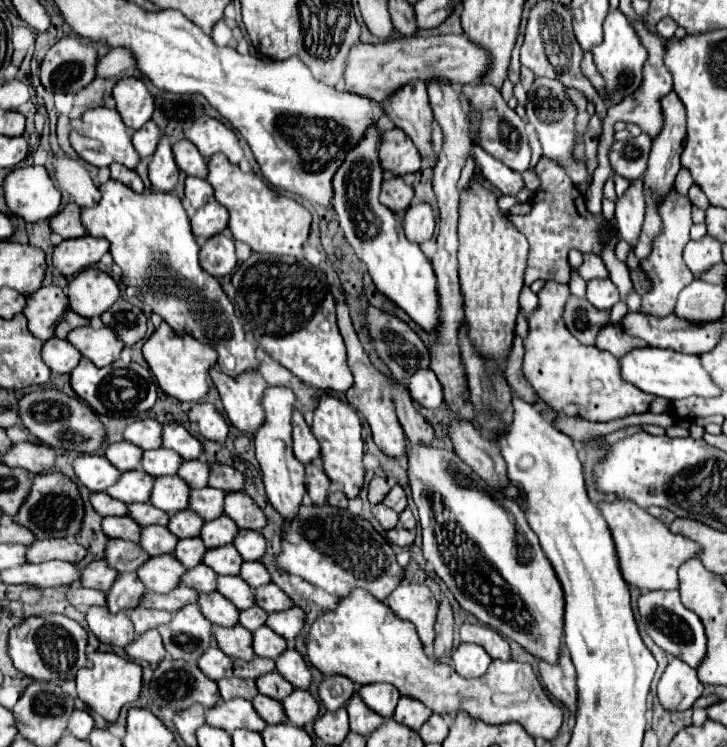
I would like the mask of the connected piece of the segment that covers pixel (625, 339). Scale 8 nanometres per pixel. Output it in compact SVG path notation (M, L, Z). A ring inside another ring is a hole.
M609 323L609 325L605 325L605 329L601 329L601 333L597 333L595 345L599 349L613 353L615 357L623 357L627 351L631 351L635 347L645 347L645 341L641 341L639 337L629 337L621 329L621 323Z

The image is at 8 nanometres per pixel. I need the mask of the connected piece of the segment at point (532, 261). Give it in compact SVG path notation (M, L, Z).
M541 157L537 163L537 175L541 177L541 187L531 199L531 213L527 215L509 215L511 223L527 237L529 241L529 261L525 269L525 285L531 285L535 279L553 279L557 283L569 283L569 249L579 249L581 253L601 253L601 225L603 215L591 215L585 207L581 191L573 185L563 167L551 159Z

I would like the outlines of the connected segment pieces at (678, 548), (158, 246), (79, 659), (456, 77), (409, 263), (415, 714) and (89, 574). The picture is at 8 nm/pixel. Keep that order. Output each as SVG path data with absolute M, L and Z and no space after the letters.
M621 499L613 503L599 501L597 507L611 529L617 561L621 565L621 575L625 577L625 581L631 585L637 585L641 591L677 589L679 585L677 569L685 561L697 557L699 545L683 535L671 533L665 523L651 517L647 511L639 509L637 505L633 505L633 501L621 501Z
M109 179L99 187L101 201L89 209L81 209L81 223L93 237L105 237L111 243L113 261L121 267L123 285L131 285L137 289L137 297L141 293L141 301L153 311L159 313L167 325L171 325L177 333L191 333L195 339L211 345L219 353L219 367L223 373L235 377L247 369L257 369L259 361L255 357L255 345L245 339L245 331L235 317L233 305L229 297L223 293L219 281L205 273L199 265L199 245L191 233L189 219L185 209L173 193L133 193L127 185Z
M61 613L27 617L21 623L13 625L9 631L9 657L15 669L35 681L61 683L67 679L75 679L77 671L89 665L85 657L85 647L87 647L85 629L77 621Z
M437 35L437 37L401 37L379 45L357 43L345 65L345 89L381 103L397 89L415 81L451 81L451 85L479 83L487 71L489 55L479 45L473 45L465 35Z
M371 127L359 141L359 145L347 153L345 163L339 167L333 179L333 207L349 245L353 247L355 255L367 265L375 287L393 303L397 303L423 331L427 331L431 337L437 337L439 297L437 277L433 273L431 261L423 255L417 243L411 243L405 237L401 219L379 203L383 169L377 157L377 135L379 131Z
M401 697L393 713L393 719L401 721L401 725L407 725L413 731L419 731L419 727L427 721L429 715L431 715L431 709L425 707L421 701L415 701L411 697Z
M105 559L93 561L83 569L83 585L99 591L109 591L117 577L119 575L115 573L115 569L109 569L109 565L105 565Z

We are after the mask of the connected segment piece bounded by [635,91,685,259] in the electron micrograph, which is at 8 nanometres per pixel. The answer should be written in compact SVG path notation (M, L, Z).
M671 91L669 95L663 97L661 101L663 105L663 115L665 115L665 125L661 129L661 133L653 139L653 147L651 147L651 155L649 155L649 167L645 171L645 199L647 199L647 211L645 211L645 223L643 223L643 229L641 229L641 237L639 237L639 243L635 247L635 255L639 259L647 257L651 253L651 241L653 237L659 235L661 231L661 217L657 213L657 203L661 197L667 195L667 191L671 189L671 185L675 183L675 177L677 177L677 171L681 169L681 149L683 149L683 143L685 143L685 107L681 105L681 99L677 97L675 91Z

